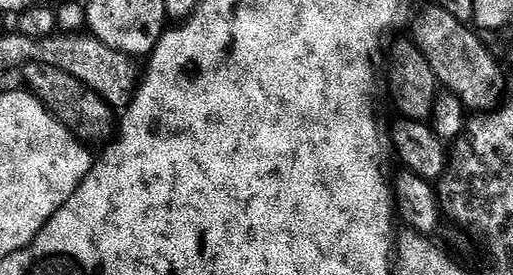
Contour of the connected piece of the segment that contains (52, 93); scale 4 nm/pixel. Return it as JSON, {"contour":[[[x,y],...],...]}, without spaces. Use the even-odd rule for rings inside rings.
{"contour":[[[31,62],[21,69],[21,74],[27,80],[26,88],[35,96],[43,100],[43,104],[84,142],[91,141],[106,142],[112,136],[117,125],[117,117],[113,109],[99,93],[95,93],[81,79],[67,74],[59,67],[47,66],[43,62]],[[111,133],[111,134],[110,134]],[[108,136],[108,137],[107,137]],[[107,137],[107,138],[106,138]]]}

